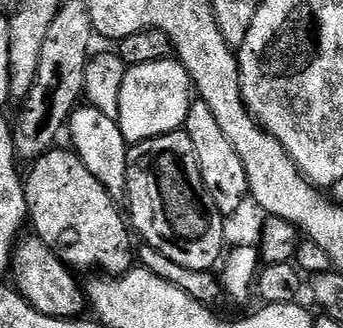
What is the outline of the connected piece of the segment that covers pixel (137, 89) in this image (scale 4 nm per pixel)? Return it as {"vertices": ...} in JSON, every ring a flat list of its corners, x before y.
{"vertices":[[178,59,131,66,126,71,120,90,118,127,129,145,170,134,185,125,191,101,190,74]]}

